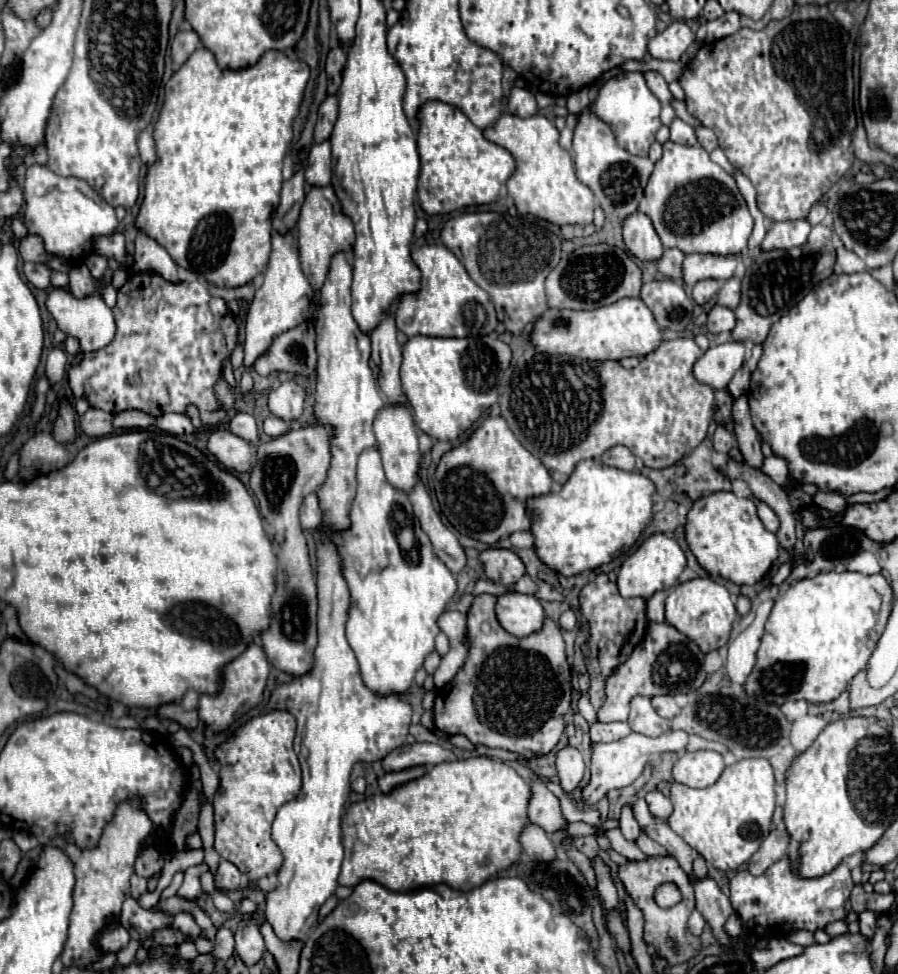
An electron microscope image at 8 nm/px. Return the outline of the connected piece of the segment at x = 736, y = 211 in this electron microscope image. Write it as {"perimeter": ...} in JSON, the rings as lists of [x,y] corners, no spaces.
{"perimeter":[[[664,142],[664,154],[656,162],[656,168],[650,176],[650,182],[644,190],[642,202],[638,206],[640,212],[644,212],[650,220],[654,230],[658,232],[664,248],[680,248],[684,254],[740,254],[748,238],[752,234],[752,216],[748,212],[746,200],[742,198],[736,180],[716,162],[710,160],[710,154],[700,146],[684,146],[676,142]]]}

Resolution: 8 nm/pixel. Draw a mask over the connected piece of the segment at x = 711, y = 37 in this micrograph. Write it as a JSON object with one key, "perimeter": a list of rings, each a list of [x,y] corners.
{"perimeter":[[[726,12],[726,14],[722,14],[722,18],[702,24],[696,32],[696,38],[698,38],[698,42],[708,44],[708,42],[720,40],[720,38],[726,38],[738,30],[740,30],[740,16],[736,12]]]}

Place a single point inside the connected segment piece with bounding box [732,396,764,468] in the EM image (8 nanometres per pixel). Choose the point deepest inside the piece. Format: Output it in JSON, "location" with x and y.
{"location":[748,442]}

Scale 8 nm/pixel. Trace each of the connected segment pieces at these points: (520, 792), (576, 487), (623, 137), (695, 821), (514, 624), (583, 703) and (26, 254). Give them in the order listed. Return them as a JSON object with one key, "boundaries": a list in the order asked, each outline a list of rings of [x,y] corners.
{"boundaries":[[[[474,756],[436,764],[426,776],[394,788],[390,794],[374,794],[346,810],[342,822],[346,858],[338,883],[354,888],[362,880],[372,880],[394,892],[412,892],[444,882],[454,890],[472,890],[520,858],[520,834],[528,826],[530,796],[528,780],[504,762]]],[[[598,458],[580,462],[560,492],[528,500],[538,556],[566,576],[608,564],[620,548],[632,548],[650,524],[654,494],[654,482],[640,472],[604,466]]],[[[620,72],[618,76],[604,82],[590,104],[590,112],[606,122],[612,128],[618,146],[634,156],[648,156],[648,148],[656,140],[656,132],[662,126],[658,118],[660,102],[646,86],[642,72]]],[[[746,758],[726,766],[716,784],[708,788],[690,788],[674,782],[670,788],[674,806],[668,826],[682,836],[706,862],[718,870],[738,870],[760,848],[770,834],[772,814],[776,806],[774,772],[766,758]]],[[[510,592],[510,594],[498,596],[496,616],[506,632],[522,638],[522,636],[530,636],[542,628],[544,608],[542,608],[540,600],[534,596]]],[[[580,692],[580,698],[578,698],[578,712],[588,720],[588,724],[596,724],[598,718],[596,718],[596,710],[594,706],[590,704],[588,696],[584,692]]],[[[26,236],[20,240],[20,254],[26,262],[46,262],[46,250],[38,236]]]]}

